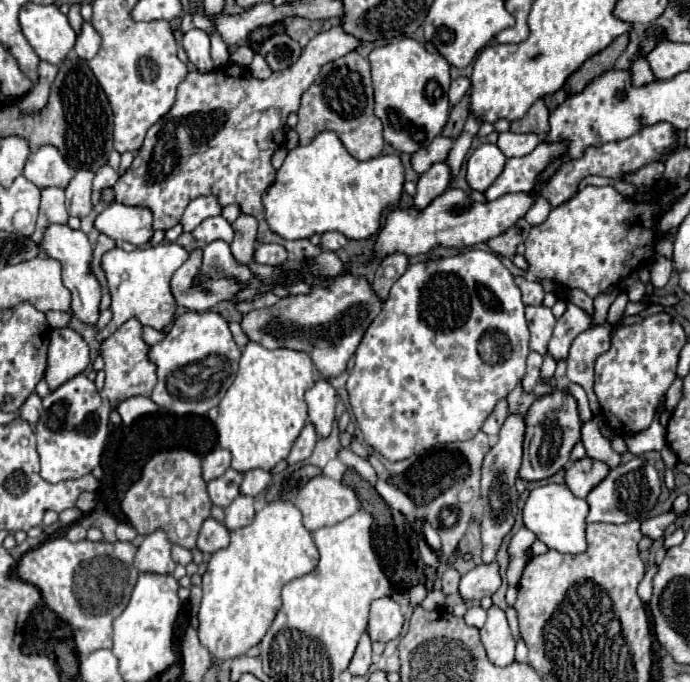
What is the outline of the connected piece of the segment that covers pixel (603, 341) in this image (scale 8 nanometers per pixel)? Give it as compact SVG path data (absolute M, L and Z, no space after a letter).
M629 302L626 306L624 315L616 324L596 324L592 328L588 328L586 332L582 332L580 336L576 336L576 340L572 342L572 348L570 348L570 354L568 354L568 370L566 370L566 378L574 384L580 384L588 398L590 398L590 406L592 410L598 414L598 400L592 392L592 368L594 368L594 362L600 354L608 352L610 348L610 338L612 338L612 330L620 326L620 322L630 315L639 314L642 310L647 308L650 304L644 304L642 302L632 303Z

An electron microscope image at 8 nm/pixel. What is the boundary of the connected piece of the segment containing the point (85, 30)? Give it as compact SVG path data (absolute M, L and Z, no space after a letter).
M86 22L86 24L82 26L82 34L80 34L78 40L76 40L74 52L76 52L78 58L82 58L82 60L92 60L92 58L96 56L98 48L100 48L100 36L98 36L98 32Z

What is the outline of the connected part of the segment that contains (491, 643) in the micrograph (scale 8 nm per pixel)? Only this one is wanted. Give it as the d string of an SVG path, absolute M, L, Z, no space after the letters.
M498 606L488 610L486 624L480 628L480 638L490 662L496 666L508 666L514 662L514 636L508 628L504 610Z

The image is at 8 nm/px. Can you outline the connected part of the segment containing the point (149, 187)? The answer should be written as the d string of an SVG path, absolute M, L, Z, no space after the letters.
M336 24L330 30L320 32L306 44L300 60L292 68L272 72L272 76L266 80L254 78L248 68L238 66L238 64L226 64L208 74L188 72L186 80L178 84L174 106L164 118L160 118L148 130L144 138L144 146L140 148L132 168L124 176L118 178L114 186L116 202L126 204L126 206L150 208L154 214L154 230L168 230L176 226L182 218L184 208L194 198L208 196L208 194L218 196L222 206L238 204L244 214L260 216L264 212L262 194L274 182L274 176L276 176L276 170L272 168L270 158L280 148L280 142L284 142L286 138L284 128L286 128L288 114L298 112L300 96L316 80L324 64L338 60L340 56L346 56L358 46L360 46L360 40L344 32L342 24Z

